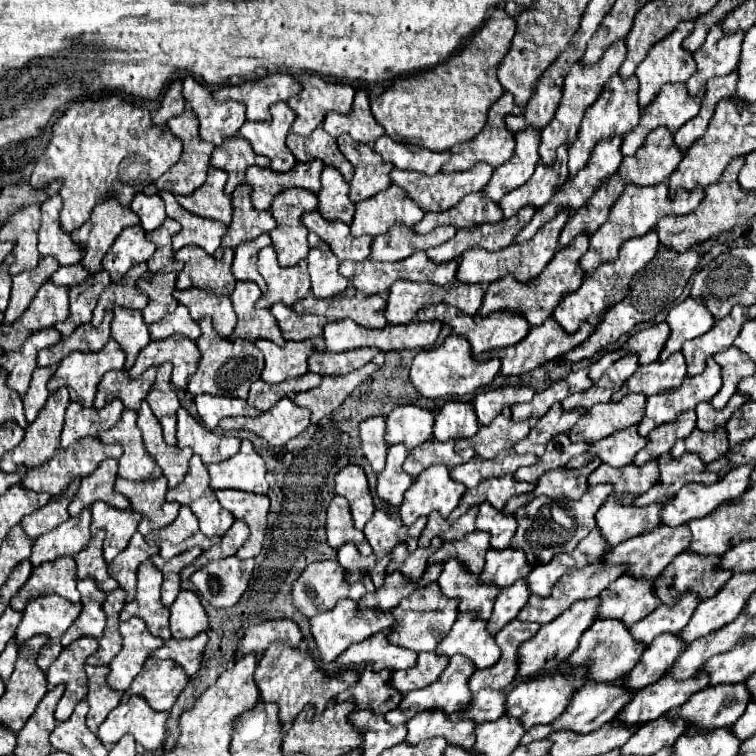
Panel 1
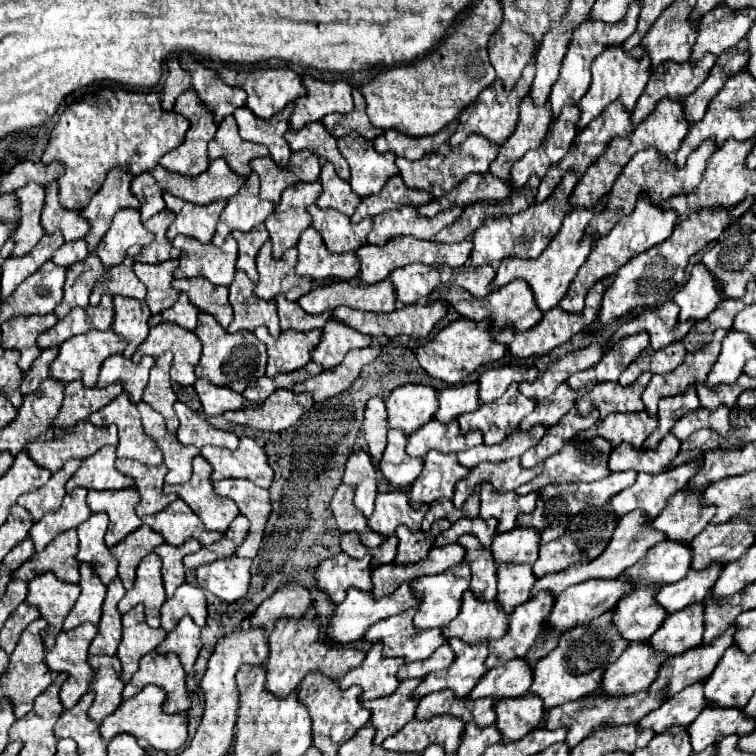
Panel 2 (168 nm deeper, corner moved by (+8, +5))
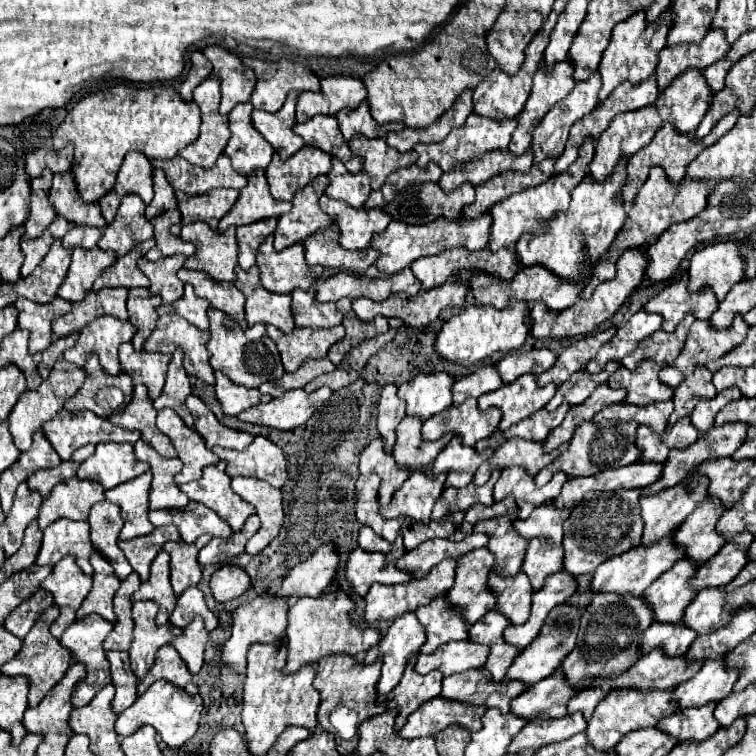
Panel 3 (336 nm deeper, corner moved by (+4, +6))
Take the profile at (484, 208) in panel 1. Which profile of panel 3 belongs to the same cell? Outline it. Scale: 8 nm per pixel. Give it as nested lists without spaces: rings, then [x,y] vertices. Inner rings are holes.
[[[496,150],[496,154],[484,154],[484,158],[478,158],[476,162],[464,162],[464,166],[456,166],[456,170],[440,178],[440,186],[444,190],[452,190],[462,182],[478,186],[506,170],[528,172],[530,166],[532,166],[532,150],[528,150],[528,154],[522,154],[520,158],[516,158],[510,150]]]

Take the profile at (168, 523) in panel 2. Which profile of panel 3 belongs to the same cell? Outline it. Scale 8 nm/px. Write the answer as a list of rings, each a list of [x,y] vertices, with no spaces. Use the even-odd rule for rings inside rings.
[[[190,502],[182,510],[152,510],[150,522],[154,526],[174,524],[180,530],[182,540],[188,544],[202,534],[212,534],[216,538],[228,538],[234,534],[232,528],[224,520],[220,520],[214,510],[196,502]]]

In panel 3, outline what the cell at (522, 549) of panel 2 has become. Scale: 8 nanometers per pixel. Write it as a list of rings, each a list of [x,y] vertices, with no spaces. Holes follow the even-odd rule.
[[[554,500],[540,504],[526,520],[518,520],[514,528],[526,540],[550,538],[556,546],[562,544],[562,524],[570,516],[570,508],[556,508]]]

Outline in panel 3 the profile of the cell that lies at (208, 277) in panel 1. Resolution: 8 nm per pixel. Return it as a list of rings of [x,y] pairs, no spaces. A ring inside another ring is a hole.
[[[192,222],[192,224],[186,224],[182,228],[182,234],[180,234],[182,240],[188,240],[196,246],[196,254],[190,256],[186,262],[184,262],[184,268],[188,270],[202,270],[206,274],[210,274],[214,280],[218,282],[232,282],[236,278],[236,264],[238,264],[238,242],[236,242],[236,228],[228,228],[226,232],[214,232],[208,224],[204,222]]]

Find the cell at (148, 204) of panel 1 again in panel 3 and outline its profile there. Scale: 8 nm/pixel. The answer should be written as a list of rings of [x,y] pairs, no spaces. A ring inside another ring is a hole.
[[[154,170],[154,200],[146,206],[146,218],[152,220],[158,214],[162,214],[164,210],[176,208],[176,196],[174,196],[174,188],[168,184],[168,180],[164,178],[162,170]]]

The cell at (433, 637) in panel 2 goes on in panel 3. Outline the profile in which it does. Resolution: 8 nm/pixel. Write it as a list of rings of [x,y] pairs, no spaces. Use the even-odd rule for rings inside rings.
[[[446,594],[438,596],[426,606],[420,606],[416,610],[418,620],[426,626],[428,640],[420,648],[422,654],[432,654],[442,644],[450,640],[466,640],[468,638],[468,622],[460,616],[460,608],[454,608],[448,604]]]

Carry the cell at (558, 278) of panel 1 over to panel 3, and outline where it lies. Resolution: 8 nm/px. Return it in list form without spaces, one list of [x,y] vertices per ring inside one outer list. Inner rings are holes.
[[[624,158],[624,162],[620,162],[620,166],[616,166],[616,170],[612,172],[612,178],[608,178],[608,182],[592,182],[592,178],[586,176],[574,188],[570,208],[560,214],[554,214],[552,222],[548,222],[548,230],[544,234],[524,234],[524,238],[520,238],[520,242],[516,244],[516,254],[520,258],[520,264],[522,266],[542,264],[564,280],[576,280],[576,282],[584,280],[586,282],[590,278],[590,272],[584,264],[586,262],[584,250],[588,250],[588,258],[594,266],[596,260],[612,246],[616,234],[620,232],[620,228],[624,226],[626,216],[628,216],[624,210],[624,204],[620,202],[626,160],[628,158]]]

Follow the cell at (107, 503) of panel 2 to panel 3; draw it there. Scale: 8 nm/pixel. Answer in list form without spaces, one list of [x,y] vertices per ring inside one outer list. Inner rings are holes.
[[[144,472],[132,482],[120,484],[112,490],[106,490],[106,500],[118,504],[122,508],[124,528],[120,532],[120,540],[132,540],[136,536],[150,534],[154,528],[148,520],[148,488],[152,482],[152,472]]]

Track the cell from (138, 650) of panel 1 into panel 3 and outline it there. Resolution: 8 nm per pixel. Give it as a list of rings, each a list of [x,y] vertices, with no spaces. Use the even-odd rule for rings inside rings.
[[[152,600],[134,602],[132,616],[134,616],[134,624],[136,626],[134,626],[134,642],[132,642],[128,654],[130,654],[132,670],[134,670],[134,674],[140,680],[152,668],[152,664],[156,660],[158,648],[162,648],[164,644],[168,644],[180,632],[172,624],[158,626],[156,624],[156,614],[158,614],[156,602],[152,602]]]

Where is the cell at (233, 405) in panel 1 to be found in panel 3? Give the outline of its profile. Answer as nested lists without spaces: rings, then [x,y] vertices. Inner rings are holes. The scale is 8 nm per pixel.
[[[216,370],[216,396],[222,404],[222,410],[226,414],[240,414],[246,408],[252,408],[256,404],[260,404],[260,390],[248,390],[244,386],[236,386],[230,378],[224,378],[224,374],[220,374],[220,370]]]

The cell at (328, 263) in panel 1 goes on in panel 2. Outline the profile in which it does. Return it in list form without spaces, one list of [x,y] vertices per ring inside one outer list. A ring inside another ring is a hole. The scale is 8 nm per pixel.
[[[308,227],[308,231],[304,231],[300,235],[298,253],[300,255],[298,255],[296,271],[302,277],[312,277],[314,281],[318,281],[318,279],[348,281],[348,279],[356,277],[358,269],[360,269],[360,263],[354,253],[348,253],[348,255],[330,253],[324,247],[318,231],[312,227]]]

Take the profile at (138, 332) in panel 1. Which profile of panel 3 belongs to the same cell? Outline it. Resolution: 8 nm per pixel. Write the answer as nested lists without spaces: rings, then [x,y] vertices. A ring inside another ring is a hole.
[[[132,288],[128,292],[128,312],[130,312],[130,322],[138,328],[132,344],[136,350],[142,350],[146,338],[152,334],[158,314],[156,308],[160,306],[160,298],[150,294],[148,288]]]

